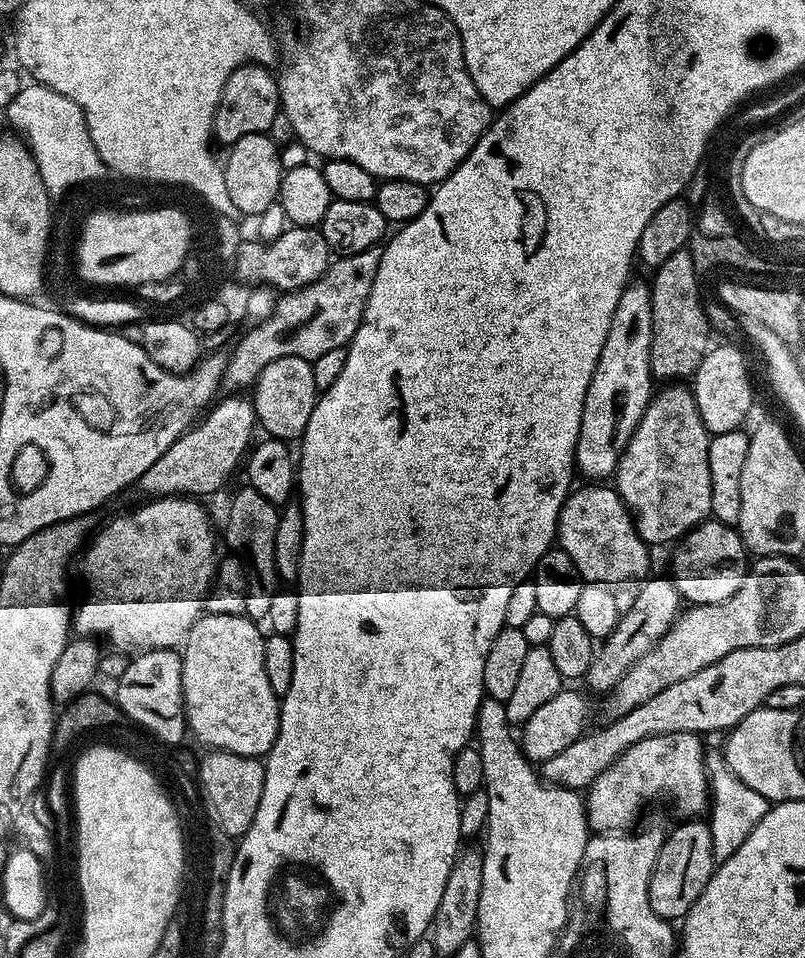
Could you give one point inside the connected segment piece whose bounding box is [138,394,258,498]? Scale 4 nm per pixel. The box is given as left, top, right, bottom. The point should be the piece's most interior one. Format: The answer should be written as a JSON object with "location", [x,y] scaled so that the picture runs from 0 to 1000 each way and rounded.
{"location":[252,478]}

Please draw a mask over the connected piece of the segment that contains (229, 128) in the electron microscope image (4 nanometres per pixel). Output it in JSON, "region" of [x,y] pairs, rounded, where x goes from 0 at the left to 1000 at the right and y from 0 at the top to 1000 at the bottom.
{"region":[[[302,67],[296,69],[281,81],[281,90],[276,94],[276,102],[268,112],[263,124],[263,141],[278,152],[296,148],[296,144],[306,144],[306,140],[332,139],[333,133],[349,120],[348,89],[344,80],[324,67]]]}

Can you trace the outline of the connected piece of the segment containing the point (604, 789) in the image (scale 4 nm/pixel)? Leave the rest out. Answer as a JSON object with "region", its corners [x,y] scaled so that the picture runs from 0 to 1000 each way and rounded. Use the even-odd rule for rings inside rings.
{"region":[[[839,764],[837,766],[817,766],[812,770],[802,770],[798,775],[788,775],[788,779],[778,782],[771,789],[728,825],[725,847],[730,850],[730,863],[737,870],[774,868],[784,865],[791,859],[795,847],[809,835],[826,831],[835,838],[837,847],[845,854],[870,854],[882,842],[882,828],[880,826],[880,800],[877,784],[868,767],[862,764]]]}

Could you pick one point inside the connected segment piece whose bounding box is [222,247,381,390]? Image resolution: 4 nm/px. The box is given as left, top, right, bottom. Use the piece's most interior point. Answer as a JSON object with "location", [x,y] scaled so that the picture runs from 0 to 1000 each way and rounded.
{"location":[404,329]}

